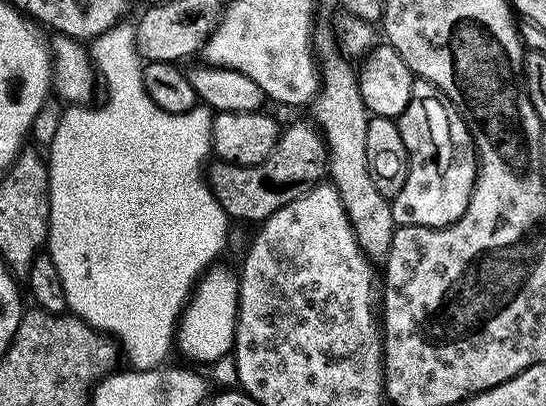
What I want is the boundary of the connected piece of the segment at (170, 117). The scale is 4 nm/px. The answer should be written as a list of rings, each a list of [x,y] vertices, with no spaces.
[[[119,23],[104,34],[95,37],[91,42],[90,52],[93,62],[98,63],[102,81],[108,84],[108,105],[100,105],[97,109],[88,109],[87,104],[72,103],[68,110],[60,117],[56,130],[52,133],[52,150],[46,153],[48,162],[48,187],[52,199],[52,210],[48,220],[47,252],[54,259],[54,267],[58,267],[58,275],[62,275],[62,287],[66,287],[68,309],[75,316],[80,317],[92,329],[99,329],[101,333],[115,339],[122,346],[122,353],[128,356],[133,370],[155,369],[163,366],[168,352],[174,349],[174,338],[177,322],[185,305],[188,304],[197,282],[204,276],[206,270],[215,262],[215,257],[224,249],[224,236],[228,233],[230,218],[224,208],[214,199],[212,189],[206,180],[206,169],[200,160],[209,156],[212,147],[212,130],[208,128],[208,121],[196,113],[196,117],[185,117],[183,113],[162,111],[150,99],[144,86],[144,65],[139,53],[136,52],[136,25]]]

